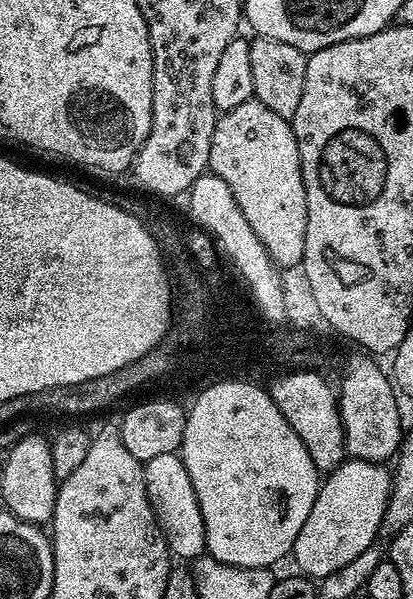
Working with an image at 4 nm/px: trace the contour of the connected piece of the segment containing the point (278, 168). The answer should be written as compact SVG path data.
M256 99L240 103L240 107L225 110L214 124L208 169L224 179L224 183L228 183L240 211L244 211L244 219L248 219L260 243L264 243L274 264L283 270L290 269L293 265L294 268L301 266L302 256L306 254L308 203L293 124L287 118L276 115L276 111L268 111L268 107L264 107L264 103Z

